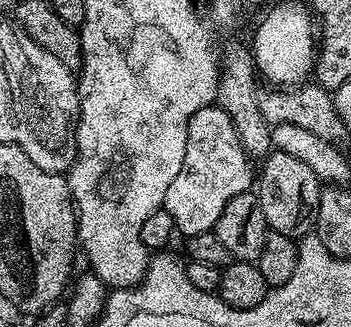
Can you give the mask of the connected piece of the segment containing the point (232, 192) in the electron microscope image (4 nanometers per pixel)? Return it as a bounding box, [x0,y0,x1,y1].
[162,104,256,238]

